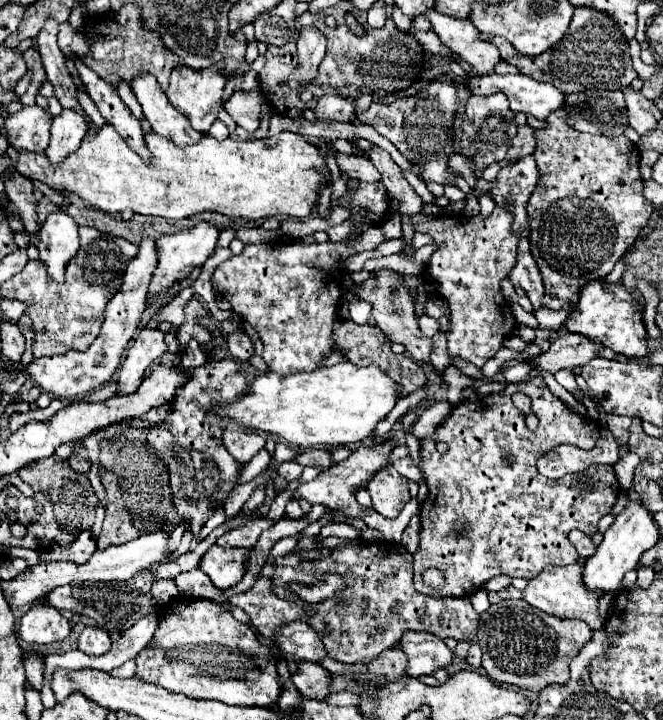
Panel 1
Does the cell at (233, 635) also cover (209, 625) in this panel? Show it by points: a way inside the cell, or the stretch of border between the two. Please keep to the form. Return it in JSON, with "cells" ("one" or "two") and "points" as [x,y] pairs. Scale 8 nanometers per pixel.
{"cells":"one","points":[[221,632]]}

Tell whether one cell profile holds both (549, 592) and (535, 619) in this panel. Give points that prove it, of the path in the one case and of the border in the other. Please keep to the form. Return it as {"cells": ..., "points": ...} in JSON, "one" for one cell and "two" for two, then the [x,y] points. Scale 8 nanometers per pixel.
{"cells":"two","points":[[522,599],[551,616],[562,619],[582,620],[589,626],[591,632]]}

